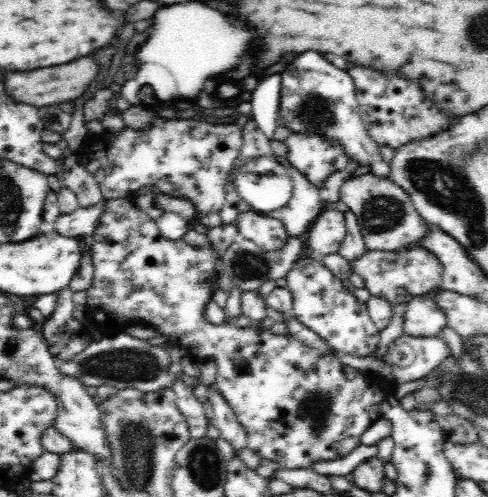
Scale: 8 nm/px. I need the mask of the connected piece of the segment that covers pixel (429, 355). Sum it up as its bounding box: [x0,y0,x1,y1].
[384,332,452,384]

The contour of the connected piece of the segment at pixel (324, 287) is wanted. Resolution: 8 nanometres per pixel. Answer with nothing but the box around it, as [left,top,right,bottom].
[286,256,380,356]

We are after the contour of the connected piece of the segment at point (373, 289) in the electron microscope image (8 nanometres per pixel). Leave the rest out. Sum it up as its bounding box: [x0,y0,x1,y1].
[350,246,442,308]

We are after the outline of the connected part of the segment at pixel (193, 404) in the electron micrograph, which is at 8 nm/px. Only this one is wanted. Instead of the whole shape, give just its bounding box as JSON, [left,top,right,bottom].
[174,380,208,438]

